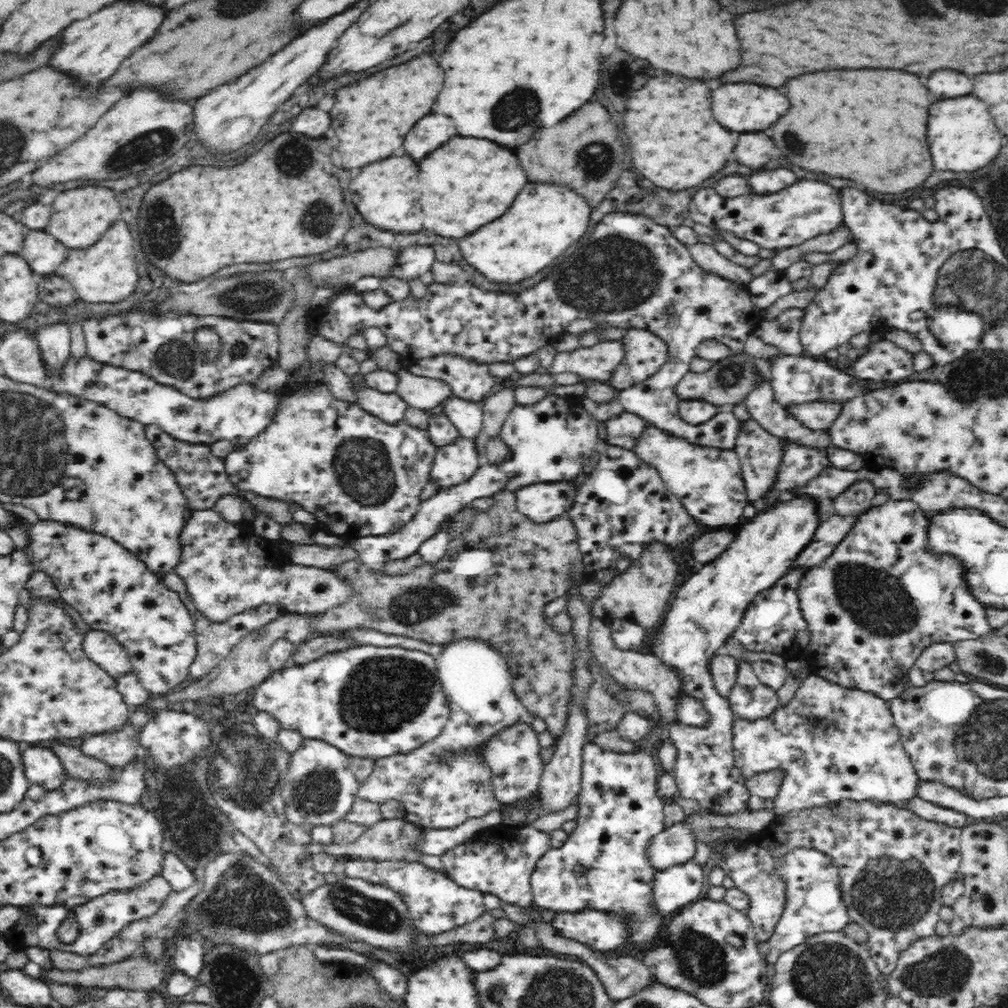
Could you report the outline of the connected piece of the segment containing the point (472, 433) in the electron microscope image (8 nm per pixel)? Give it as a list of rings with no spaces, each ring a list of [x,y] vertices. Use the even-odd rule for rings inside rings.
[[[456,396],[444,402],[444,412],[459,430],[462,438],[478,440],[484,426],[482,402],[467,401]]]

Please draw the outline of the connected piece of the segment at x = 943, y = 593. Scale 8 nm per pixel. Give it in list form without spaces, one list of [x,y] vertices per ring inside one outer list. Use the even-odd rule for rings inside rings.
[[[886,501],[881,505],[872,505],[855,517],[855,521],[849,526],[848,532],[844,533],[836,548],[820,564],[816,564],[816,566],[812,566],[804,571],[804,574],[798,580],[796,594],[798,609],[800,609],[800,615],[805,621],[807,636],[809,636],[805,648],[805,658],[808,659],[808,663],[811,665],[811,672],[840,689],[874,692],[890,701],[898,693],[904,692],[906,688],[911,686],[908,679],[908,669],[914,664],[916,657],[923,648],[930,646],[932,643],[948,643],[964,637],[977,637],[983,635],[990,628],[985,614],[985,606],[974,595],[974,591],[972,591],[973,586],[971,586],[971,582],[967,578],[967,562],[959,554],[935,550],[931,546],[930,528],[932,528],[932,518],[927,517],[914,501]]]

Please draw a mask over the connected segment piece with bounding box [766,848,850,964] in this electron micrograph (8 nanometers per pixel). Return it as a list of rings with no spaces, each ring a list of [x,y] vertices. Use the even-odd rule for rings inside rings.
[[[798,848],[784,858],[780,873],[788,885],[788,900],[772,936],[767,940],[770,950],[766,958],[772,964],[777,962],[781,952],[806,942],[807,938],[819,932],[842,931],[850,922],[839,891],[839,876],[825,854],[811,848]]]

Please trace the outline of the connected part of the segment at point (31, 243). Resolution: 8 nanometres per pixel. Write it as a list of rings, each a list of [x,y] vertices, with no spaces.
[[[32,230],[24,240],[20,256],[26,260],[37,278],[41,278],[54,275],[70,252],[50,234]]]

